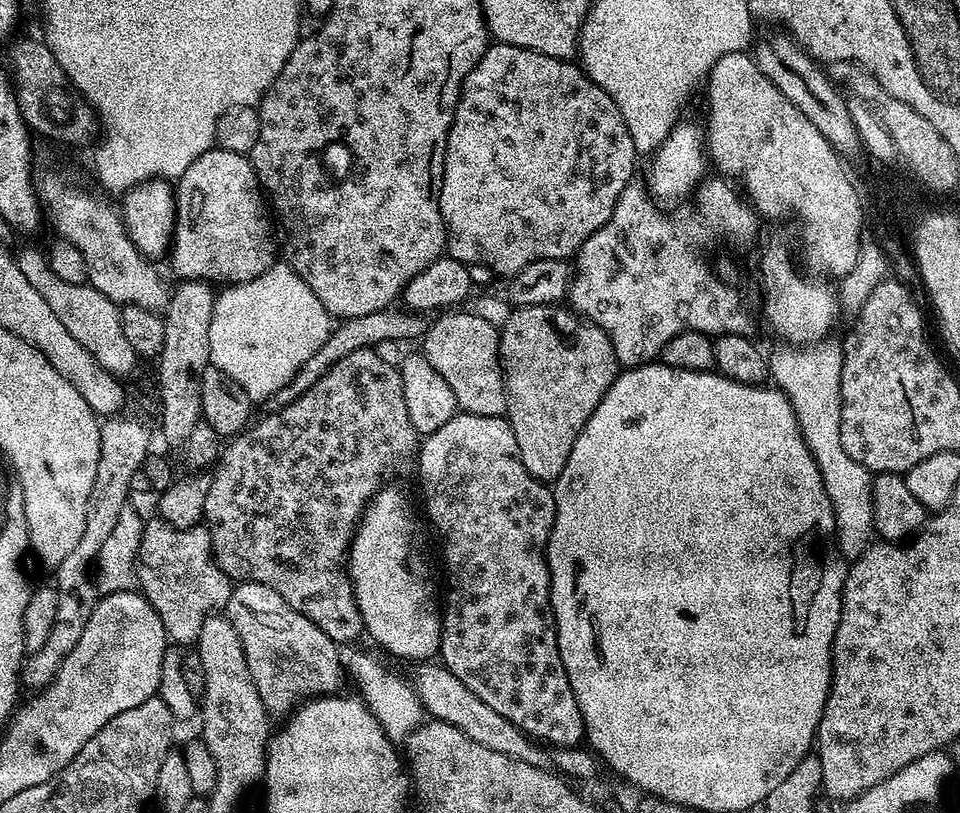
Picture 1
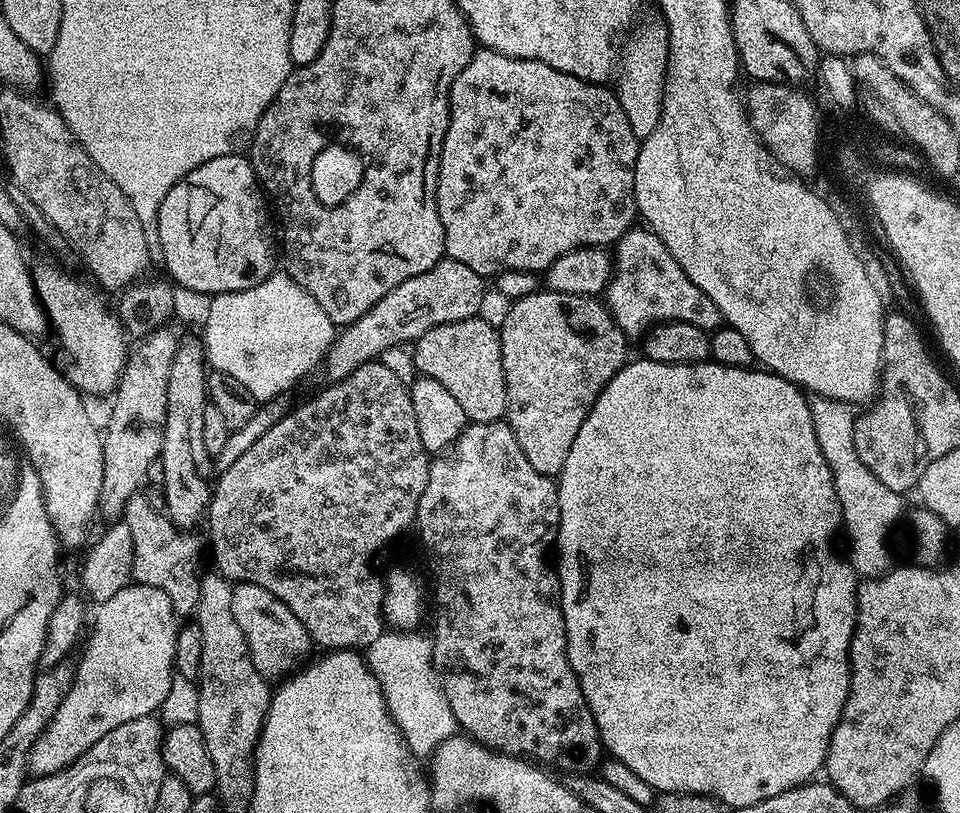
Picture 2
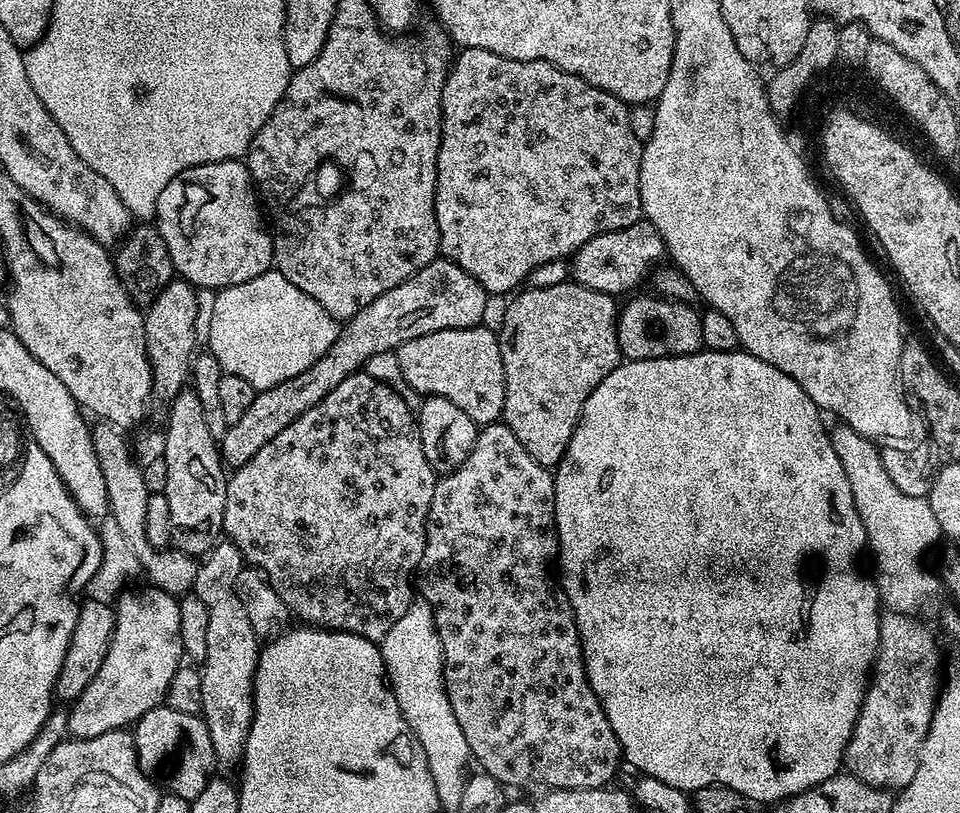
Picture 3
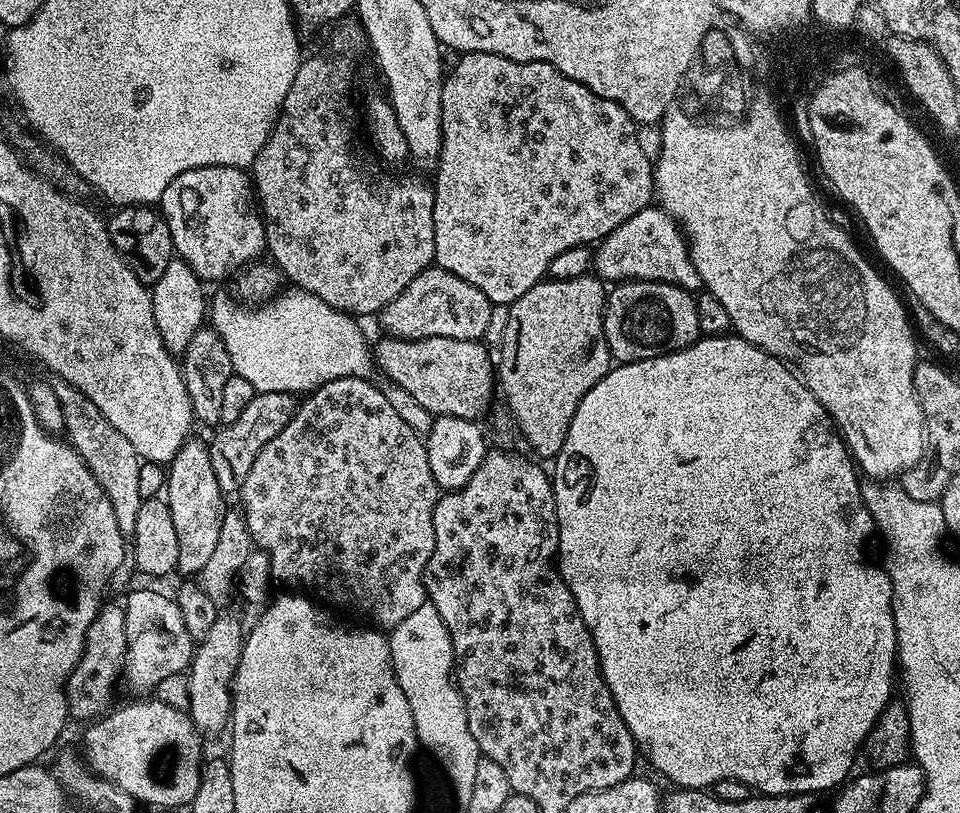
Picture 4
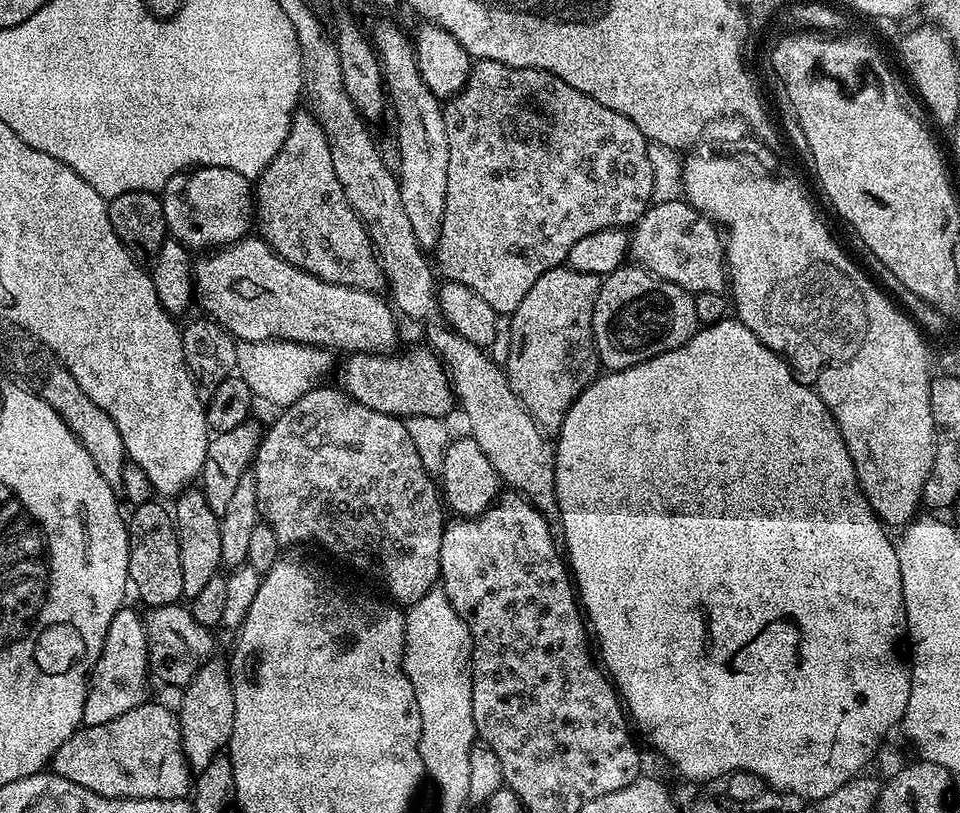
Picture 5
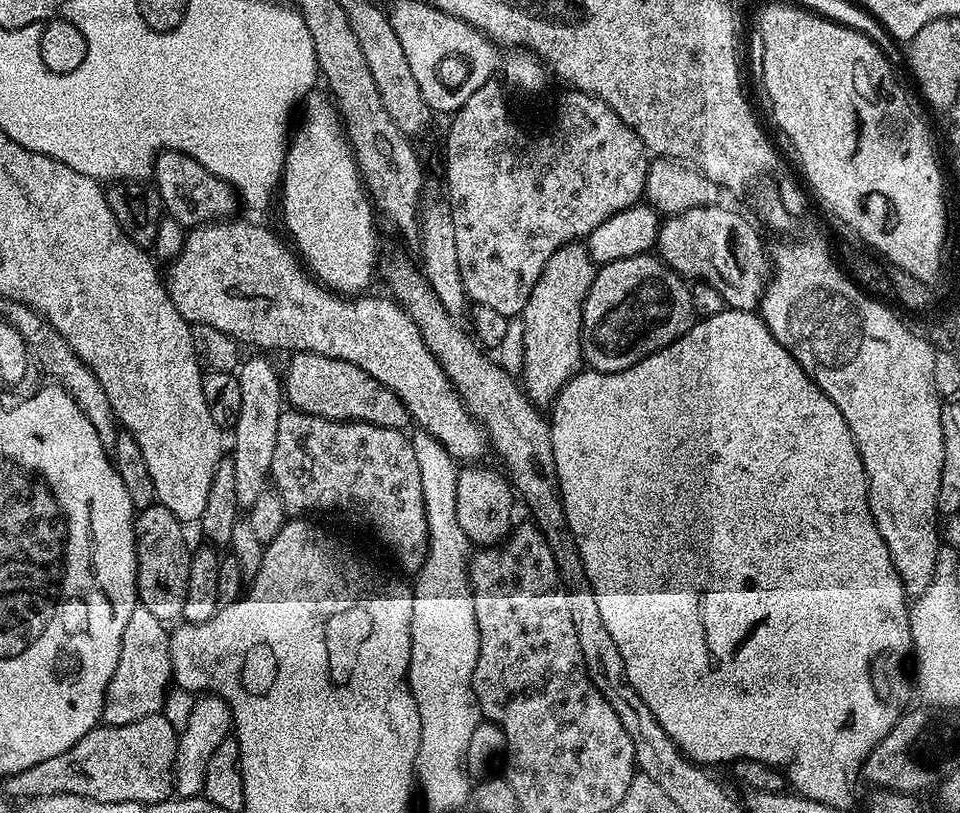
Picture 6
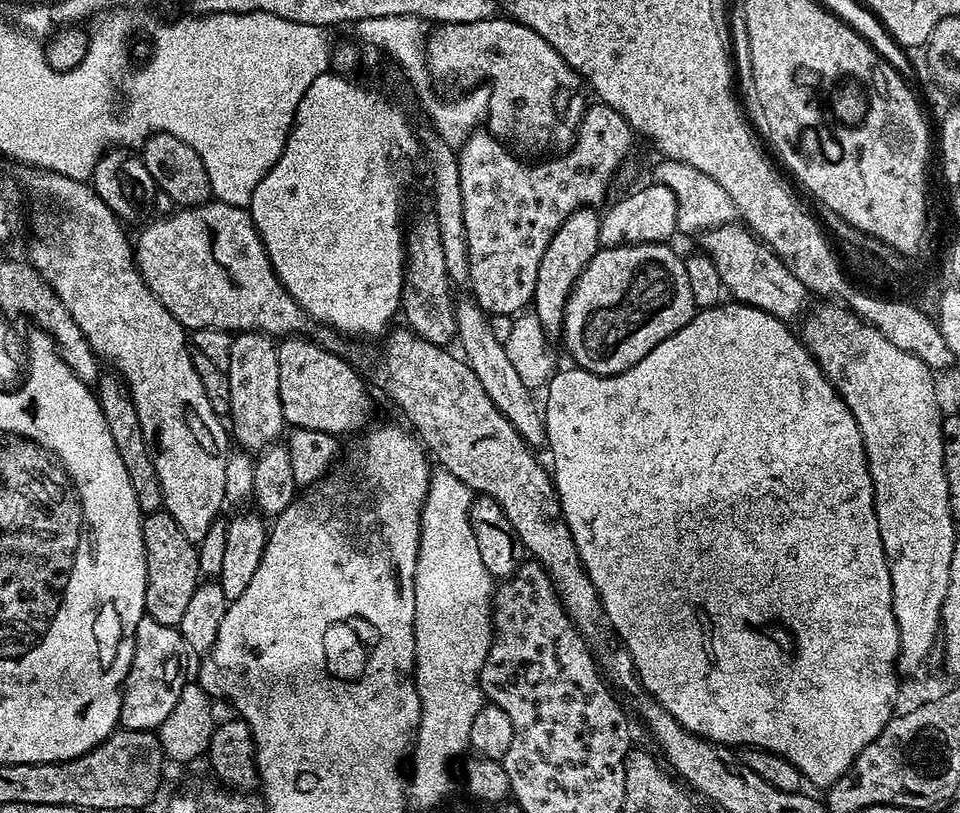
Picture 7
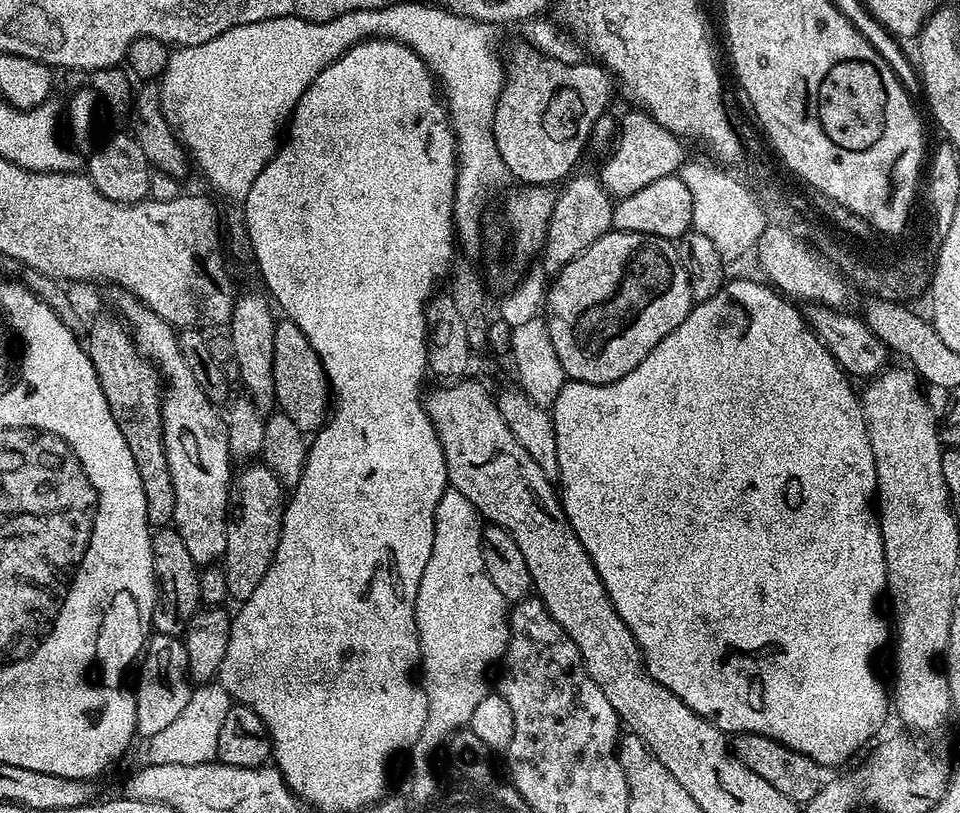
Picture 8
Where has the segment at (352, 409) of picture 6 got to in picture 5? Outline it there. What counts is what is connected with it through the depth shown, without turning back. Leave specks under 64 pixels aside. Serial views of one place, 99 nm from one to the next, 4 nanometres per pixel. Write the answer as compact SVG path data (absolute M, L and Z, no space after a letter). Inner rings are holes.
M427 346L412 348L401 356L385 354L383 352L353 352L347 357L344 364L344 373L339 383L345 392L357 400L362 406L370 406L370 410L378 410L378 414L390 414L407 418L410 416L438 416L447 417L447 412L454 408L454 393L452 382L448 375L444 361Z

